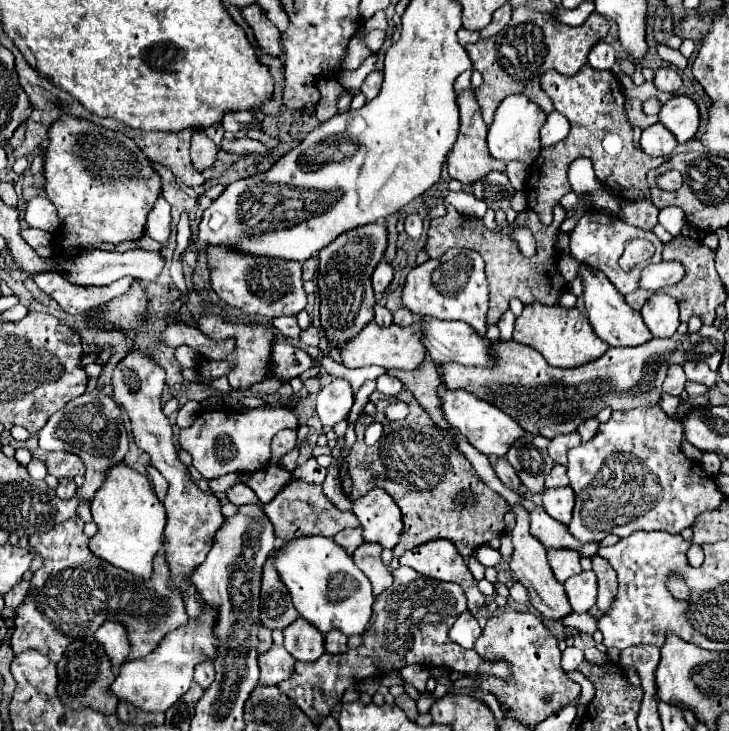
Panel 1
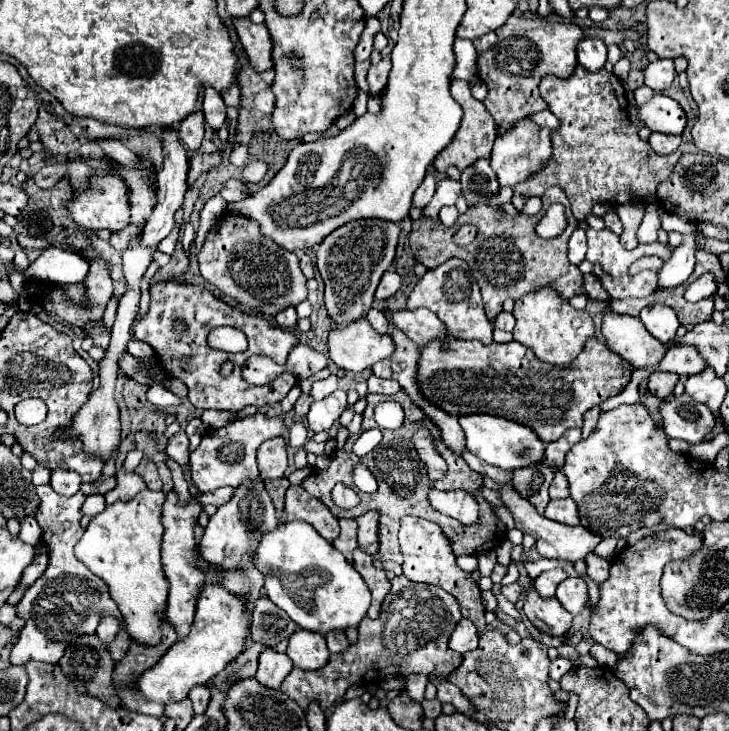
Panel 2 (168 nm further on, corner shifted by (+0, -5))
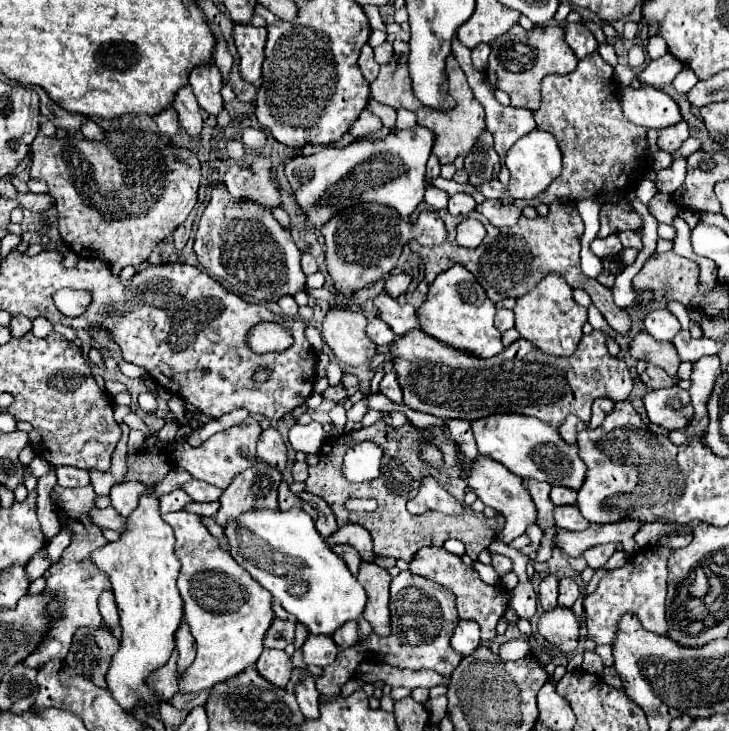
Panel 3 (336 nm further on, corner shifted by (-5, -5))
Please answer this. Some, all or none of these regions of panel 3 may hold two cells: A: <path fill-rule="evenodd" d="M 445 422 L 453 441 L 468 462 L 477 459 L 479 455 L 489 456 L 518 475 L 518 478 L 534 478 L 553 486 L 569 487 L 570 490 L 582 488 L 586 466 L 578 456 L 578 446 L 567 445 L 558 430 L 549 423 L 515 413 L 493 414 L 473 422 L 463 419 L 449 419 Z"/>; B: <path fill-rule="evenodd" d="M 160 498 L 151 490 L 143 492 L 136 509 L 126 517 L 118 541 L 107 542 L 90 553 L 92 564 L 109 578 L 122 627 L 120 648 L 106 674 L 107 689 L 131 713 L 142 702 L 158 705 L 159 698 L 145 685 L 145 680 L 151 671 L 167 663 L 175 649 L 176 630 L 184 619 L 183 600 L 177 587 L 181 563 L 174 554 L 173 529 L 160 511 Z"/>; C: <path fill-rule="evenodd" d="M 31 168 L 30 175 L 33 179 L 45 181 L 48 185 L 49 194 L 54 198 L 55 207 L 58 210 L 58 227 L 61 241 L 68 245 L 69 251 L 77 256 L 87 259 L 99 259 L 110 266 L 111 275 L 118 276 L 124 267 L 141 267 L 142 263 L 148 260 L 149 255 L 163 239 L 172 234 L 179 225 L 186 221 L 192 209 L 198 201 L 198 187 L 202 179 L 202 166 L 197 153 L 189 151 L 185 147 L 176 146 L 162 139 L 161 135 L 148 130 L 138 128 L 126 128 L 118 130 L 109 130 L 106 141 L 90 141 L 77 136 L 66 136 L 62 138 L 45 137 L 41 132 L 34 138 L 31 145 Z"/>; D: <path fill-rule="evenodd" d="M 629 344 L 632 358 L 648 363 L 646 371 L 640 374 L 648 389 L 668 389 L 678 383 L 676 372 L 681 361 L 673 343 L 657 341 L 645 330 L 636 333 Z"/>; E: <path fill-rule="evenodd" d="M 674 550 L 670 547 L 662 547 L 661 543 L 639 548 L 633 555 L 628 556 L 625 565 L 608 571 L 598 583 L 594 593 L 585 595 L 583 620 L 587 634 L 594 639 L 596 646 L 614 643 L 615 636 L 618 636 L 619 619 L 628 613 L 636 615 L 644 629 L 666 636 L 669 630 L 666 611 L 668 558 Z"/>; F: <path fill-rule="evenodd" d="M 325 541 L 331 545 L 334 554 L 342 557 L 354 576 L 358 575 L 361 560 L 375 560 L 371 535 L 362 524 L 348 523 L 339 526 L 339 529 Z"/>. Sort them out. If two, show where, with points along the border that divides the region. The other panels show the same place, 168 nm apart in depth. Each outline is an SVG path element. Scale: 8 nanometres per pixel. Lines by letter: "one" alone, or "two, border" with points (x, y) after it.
A: two, border (471, 422), (470, 427), (474, 445), (479, 454)
B: one
C: one
D: two, border (648, 364), (653, 363), (667, 374), (676, 377)
E: one
F: two, border (331, 546), (339, 543), (350, 545), (359, 554), (361, 559)

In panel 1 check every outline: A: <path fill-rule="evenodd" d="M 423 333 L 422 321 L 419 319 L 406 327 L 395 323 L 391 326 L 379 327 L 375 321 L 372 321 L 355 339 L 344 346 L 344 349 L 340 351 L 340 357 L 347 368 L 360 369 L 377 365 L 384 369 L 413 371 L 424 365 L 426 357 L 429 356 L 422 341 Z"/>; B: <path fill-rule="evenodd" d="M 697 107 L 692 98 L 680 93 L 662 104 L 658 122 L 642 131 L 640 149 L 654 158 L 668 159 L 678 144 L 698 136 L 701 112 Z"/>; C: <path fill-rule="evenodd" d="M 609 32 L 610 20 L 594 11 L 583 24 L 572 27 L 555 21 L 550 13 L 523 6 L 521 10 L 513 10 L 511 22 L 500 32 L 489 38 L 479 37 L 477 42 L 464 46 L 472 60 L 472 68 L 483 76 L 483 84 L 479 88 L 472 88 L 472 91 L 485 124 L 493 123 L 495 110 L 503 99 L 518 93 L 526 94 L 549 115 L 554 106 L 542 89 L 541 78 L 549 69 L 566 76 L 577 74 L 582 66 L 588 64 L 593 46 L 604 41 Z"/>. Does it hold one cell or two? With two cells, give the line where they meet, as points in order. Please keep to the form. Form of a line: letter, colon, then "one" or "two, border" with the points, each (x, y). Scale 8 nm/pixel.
A: one
B: two, border (658, 121), (670, 131), (678, 143)
C: one

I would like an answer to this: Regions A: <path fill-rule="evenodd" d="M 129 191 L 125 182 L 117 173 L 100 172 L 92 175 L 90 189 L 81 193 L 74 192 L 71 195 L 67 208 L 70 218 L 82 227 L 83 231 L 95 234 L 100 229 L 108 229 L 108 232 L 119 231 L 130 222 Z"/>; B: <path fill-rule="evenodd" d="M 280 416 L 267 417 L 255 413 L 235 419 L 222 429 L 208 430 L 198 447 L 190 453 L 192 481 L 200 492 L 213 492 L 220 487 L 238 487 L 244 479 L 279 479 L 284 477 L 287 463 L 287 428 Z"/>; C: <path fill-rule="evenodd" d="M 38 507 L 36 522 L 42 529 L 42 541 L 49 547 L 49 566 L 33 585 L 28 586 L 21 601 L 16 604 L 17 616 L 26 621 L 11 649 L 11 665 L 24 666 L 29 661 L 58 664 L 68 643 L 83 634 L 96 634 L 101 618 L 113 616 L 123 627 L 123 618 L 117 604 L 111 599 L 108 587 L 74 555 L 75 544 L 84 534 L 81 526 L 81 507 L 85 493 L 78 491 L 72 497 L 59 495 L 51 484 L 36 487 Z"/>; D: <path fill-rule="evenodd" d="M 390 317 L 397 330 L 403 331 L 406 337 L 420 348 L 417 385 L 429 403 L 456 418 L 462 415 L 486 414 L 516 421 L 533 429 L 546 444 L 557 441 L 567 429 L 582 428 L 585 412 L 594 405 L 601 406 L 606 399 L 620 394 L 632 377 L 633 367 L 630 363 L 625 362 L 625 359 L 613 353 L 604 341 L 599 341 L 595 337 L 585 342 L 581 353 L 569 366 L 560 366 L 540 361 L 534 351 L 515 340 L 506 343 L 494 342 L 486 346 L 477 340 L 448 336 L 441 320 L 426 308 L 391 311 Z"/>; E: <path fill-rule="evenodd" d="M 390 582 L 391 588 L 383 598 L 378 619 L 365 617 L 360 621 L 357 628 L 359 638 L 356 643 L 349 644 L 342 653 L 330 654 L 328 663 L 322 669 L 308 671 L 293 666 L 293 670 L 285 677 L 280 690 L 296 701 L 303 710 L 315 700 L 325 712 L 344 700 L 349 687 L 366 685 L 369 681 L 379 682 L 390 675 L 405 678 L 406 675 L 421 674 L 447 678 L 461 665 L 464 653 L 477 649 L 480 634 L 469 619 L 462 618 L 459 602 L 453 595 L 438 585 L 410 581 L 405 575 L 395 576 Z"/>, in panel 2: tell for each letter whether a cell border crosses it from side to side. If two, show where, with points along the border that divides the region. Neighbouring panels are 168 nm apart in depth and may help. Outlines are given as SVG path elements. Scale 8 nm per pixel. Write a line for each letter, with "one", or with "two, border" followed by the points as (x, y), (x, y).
A: one
B: two, border (284, 436), (277, 435), (267, 438), (256, 449), (255, 460), (260, 477)
C: one
D: two, border (448, 336), (432, 338), (419, 347)
E: two, border (461, 617), (454, 626), (447, 641), (448, 646), (461, 656)

